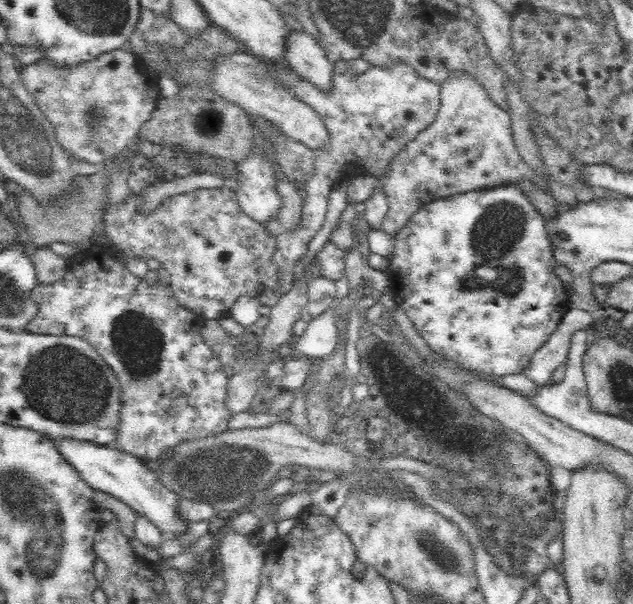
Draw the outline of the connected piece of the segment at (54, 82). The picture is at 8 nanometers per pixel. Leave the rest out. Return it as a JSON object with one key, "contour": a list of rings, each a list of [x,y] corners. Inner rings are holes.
{"contour":[[[116,49],[103,52],[94,60],[80,61],[75,65],[56,65],[50,59],[41,58],[33,64],[19,65],[21,84],[56,132],[57,143],[76,161],[94,166],[106,162],[126,152],[135,141],[140,128],[152,117],[159,103],[160,83],[148,63],[136,56],[132,50]]]}

